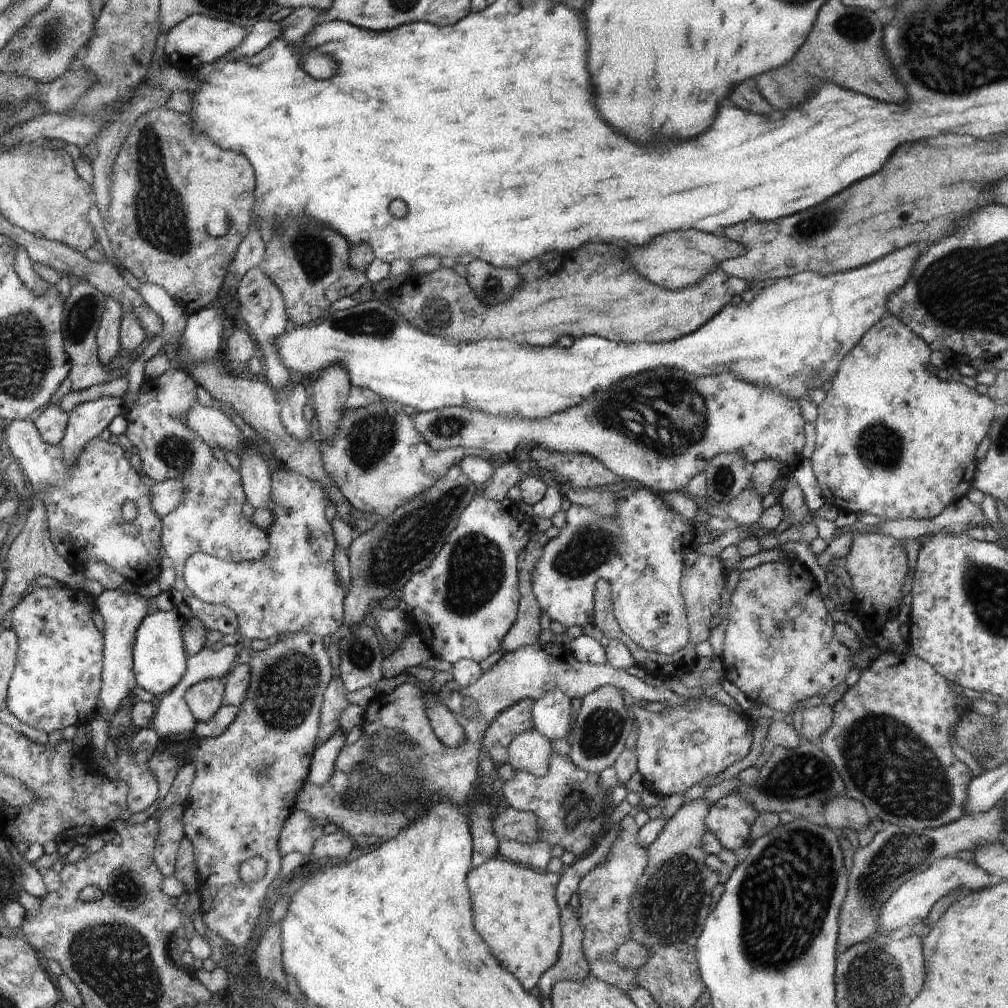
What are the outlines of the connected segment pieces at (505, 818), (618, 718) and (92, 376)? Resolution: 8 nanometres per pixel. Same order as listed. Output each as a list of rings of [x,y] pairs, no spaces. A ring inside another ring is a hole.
[[[512,807],[502,808],[494,815],[492,828],[498,840],[512,840],[522,844],[540,841],[536,814],[531,812],[518,812]]]
[[[606,685],[593,690],[582,699],[580,711],[573,721],[568,758],[574,762],[576,768],[588,774],[600,774],[616,764],[618,756],[625,749],[634,722],[633,710],[624,703],[623,695],[618,688]]]
[[[79,279],[73,281],[70,296],[63,304],[61,333],[64,350],[68,353],[72,363],[68,376],[70,382],[72,382],[72,390],[84,390],[84,388],[94,386],[94,384],[110,382],[116,380],[116,378],[125,378],[128,373],[123,368],[116,370],[116,372],[110,372],[110,369],[100,366],[96,335],[100,320],[102,320],[102,312],[104,312],[104,302],[106,302],[106,297],[95,285],[87,280]]]

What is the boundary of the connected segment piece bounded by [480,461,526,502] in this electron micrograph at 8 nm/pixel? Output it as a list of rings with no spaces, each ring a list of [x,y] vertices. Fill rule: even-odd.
[[[508,461],[496,468],[493,477],[480,488],[482,489],[482,496],[486,500],[505,501],[507,500],[508,489],[520,482],[525,475],[518,464]]]

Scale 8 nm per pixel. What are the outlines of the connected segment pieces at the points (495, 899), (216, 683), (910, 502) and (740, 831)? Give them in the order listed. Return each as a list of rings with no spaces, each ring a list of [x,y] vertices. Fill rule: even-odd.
[[[497,856],[471,869],[466,878],[474,928],[486,942],[494,960],[514,974],[530,992],[537,991],[542,974],[556,964],[562,946],[560,908],[555,898],[560,874],[536,871],[528,865]]]
[[[207,678],[188,688],[185,701],[198,723],[210,722],[220,708],[222,708],[225,683],[221,680]]]
[[[887,314],[877,322],[862,338],[852,352],[842,358],[838,372],[832,378],[831,386],[827,389],[826,398],[818,408],[818,416],[814,421],[816,432],[815,450],[811,456],[811,466],[814,476],[818,481],[822,496],[828,504],[835,506],[839,513],[855,512],[857,515],[874,514],[880,518],[888,519],[931,519],[938,516],[950,502],[958,499],[962,494],[973,487],[973,474],[979,463],[976,452],[980,442],[986,438],[990,430],[990,424],[996,416],[997,404],[988,398],[988,395],[980,395],[976,389],[971,389],[960,381],[946,381],[939,376],[932,375],[928,371],[931,350],[928,345],[916,336],[899,318]]]
[[[732,792],[713,803],[706,814],[706,828],[728,850],[747,845],[752,823],[758,812],[746,802],[744,796]]]

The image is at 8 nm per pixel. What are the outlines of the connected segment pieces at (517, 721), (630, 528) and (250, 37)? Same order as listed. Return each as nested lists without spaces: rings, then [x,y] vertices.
[[[523,699],[487,725],[482,745],[496,767],[508,764],[508,746],[512,739],[535,728],[532,724],[532,706],[534,700]]]
[[[630,485],[621,486],[616,492],[614,518],[572,504],[566,511],[566,524],[560,528],[558,536],[548,540],[533,570],[532,588],[541,610],[550,620],[560,622],[565,628],[586,626],[593,622],[595,582],[604,579],[611,583],[613,611],[622,632],[627,633],[640,648],[670,657],[690,640],[680,582],[689,544],[692,543],[693,525],[692,521],[665,506],[663,496],[649,488],[634,490]]]
[[[280,21],[257,22],[252,30],[246,33],[246,38],[242,40],[242,46],[228,52],[225,58],[232,61],[240,58],[240,56],[254,56],[260,50],[264,50],[274,39],[280,39],[280,34],[282,34]]]

